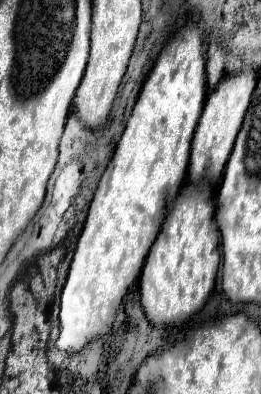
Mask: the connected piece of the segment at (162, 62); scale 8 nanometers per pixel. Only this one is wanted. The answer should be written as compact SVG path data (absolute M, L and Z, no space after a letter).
M190 22L184 26L160 52L152 72L148 74L132 116L126 124L122 138L118 140L116 152L100 178L100 184L94 192L88 218L84 222L84 230L78 238L74 260L70 264L70 272L62 290L60 302L60 336L56 340L56 348L68 354L76 354L84 350L92 340L100 336L112 334L112 326L118 314L124 296L130 286L138 280L144 260L160 232L164 222L164 210L168 198L172 200L186 178L190 144L198 124L198 118L206 100L206 58L204 58L204 36L202 30Z

